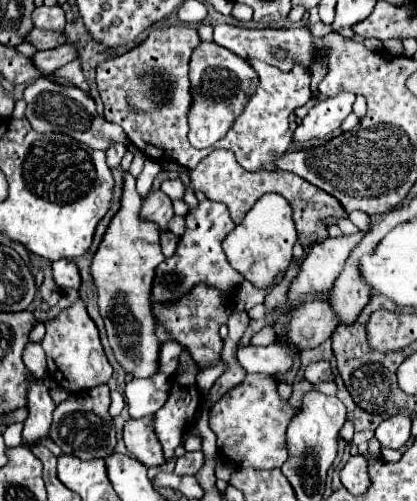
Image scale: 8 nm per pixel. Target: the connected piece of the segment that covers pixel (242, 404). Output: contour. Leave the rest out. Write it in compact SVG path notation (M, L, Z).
M247 373L241 385L225 393L209 411L209 427L217 435L219 457L227 459L233 467L281 467L289 459L285 449L285 431L293 413L297 413L297 409L279 397L277 381L271 375Z

